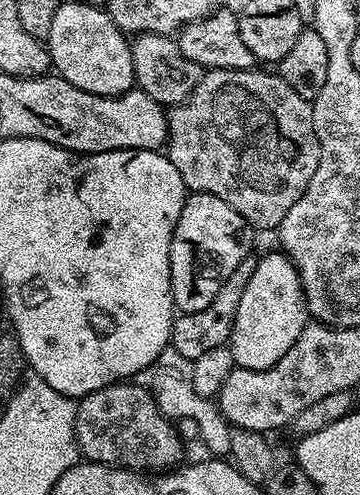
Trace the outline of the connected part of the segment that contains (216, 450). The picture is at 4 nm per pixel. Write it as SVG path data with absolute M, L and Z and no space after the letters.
M169 346L154 360L153 364L140 369L133 375L133 382L146 388L159 406L159 410L175 421L182 419L196 420L199 428L199 441L203 443L211 457L226 458L230 456L231 423L222 416L215 401L209 398L198 398L194 390L194 372L192 359L182 356L177 349Z

